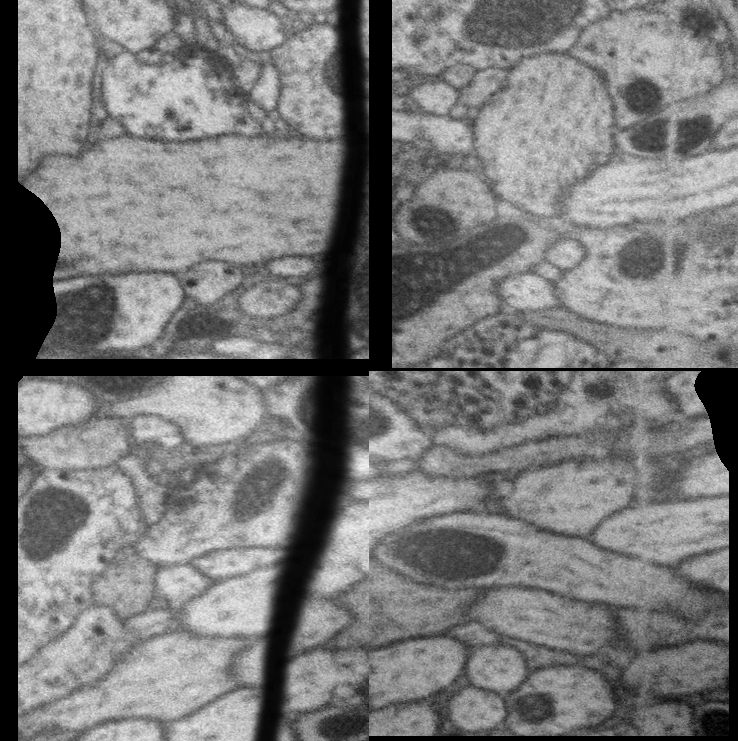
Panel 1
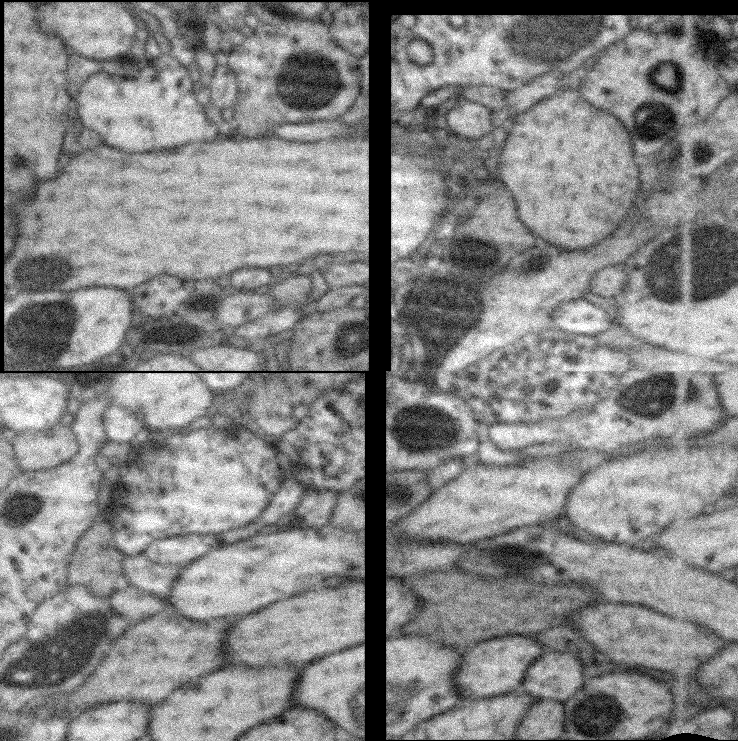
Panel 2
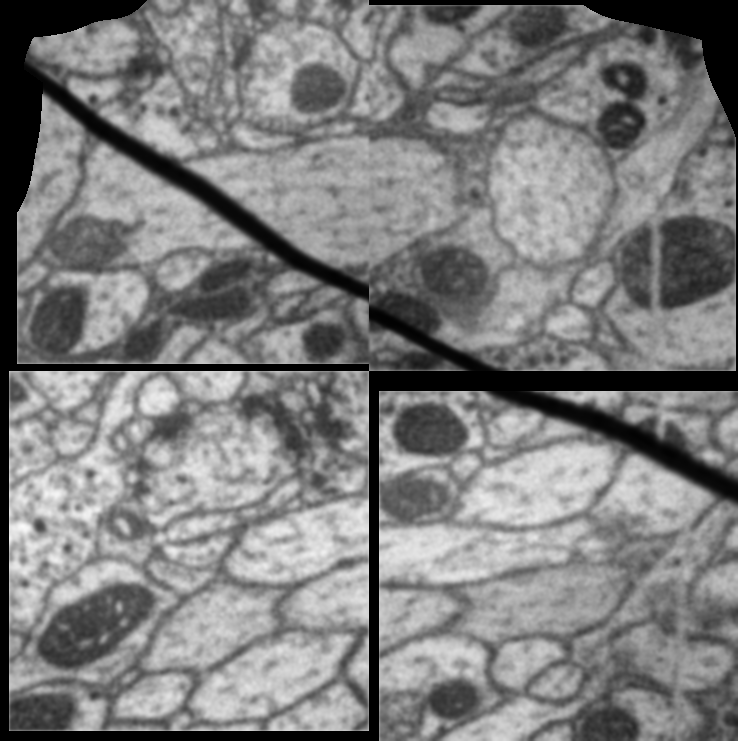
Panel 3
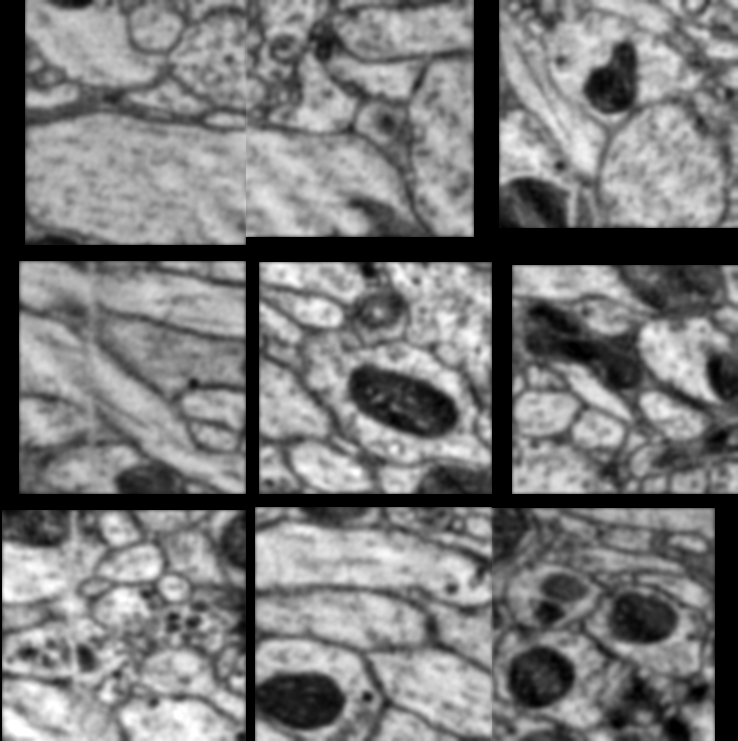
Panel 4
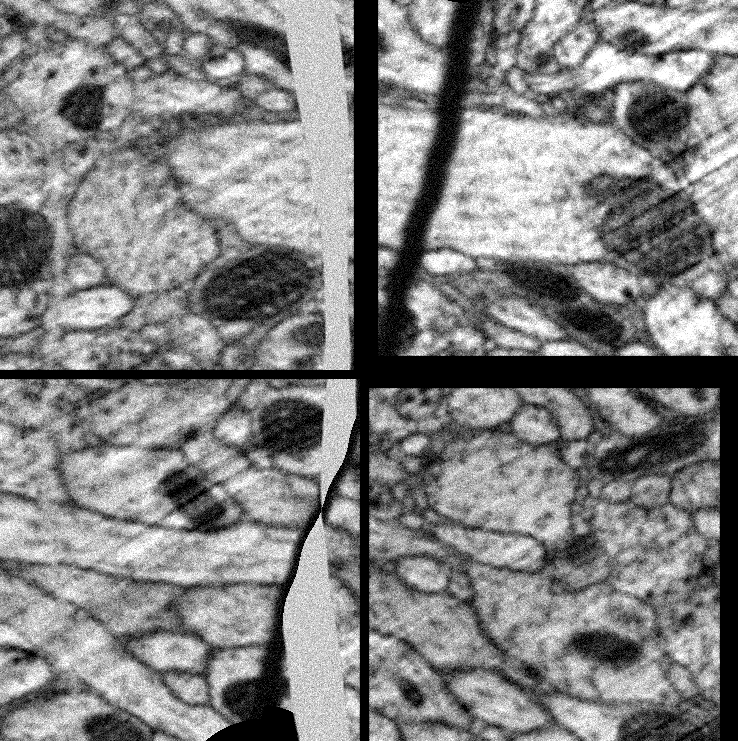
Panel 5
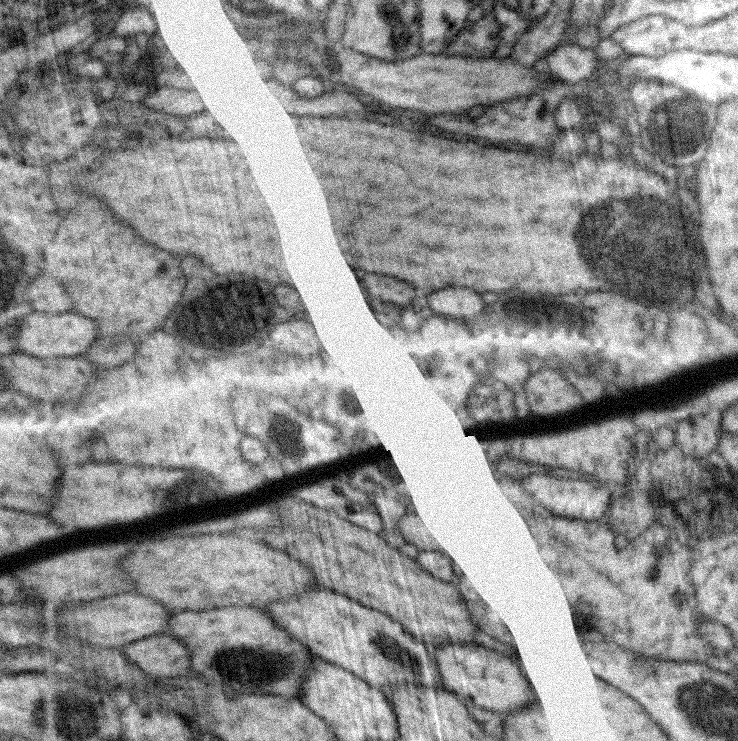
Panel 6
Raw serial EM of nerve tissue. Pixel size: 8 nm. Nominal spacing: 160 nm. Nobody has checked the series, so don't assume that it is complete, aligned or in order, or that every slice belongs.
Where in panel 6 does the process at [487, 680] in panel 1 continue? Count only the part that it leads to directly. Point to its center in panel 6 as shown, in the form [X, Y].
[164, 655]

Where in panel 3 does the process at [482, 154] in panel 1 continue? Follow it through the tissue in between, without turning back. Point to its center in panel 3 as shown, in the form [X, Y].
[548, 183]

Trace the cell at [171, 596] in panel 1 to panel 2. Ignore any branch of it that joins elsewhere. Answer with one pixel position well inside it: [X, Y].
[143, 574]

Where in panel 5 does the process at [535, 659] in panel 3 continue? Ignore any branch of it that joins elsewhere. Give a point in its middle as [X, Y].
[163, 651]

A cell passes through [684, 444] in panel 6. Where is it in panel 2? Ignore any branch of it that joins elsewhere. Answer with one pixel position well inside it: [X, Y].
[38, 449]

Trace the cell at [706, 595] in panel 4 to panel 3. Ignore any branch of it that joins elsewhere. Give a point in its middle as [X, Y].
[321, 297]

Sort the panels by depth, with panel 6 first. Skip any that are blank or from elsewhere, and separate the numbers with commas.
6, 5, 4, 3, 2, 1

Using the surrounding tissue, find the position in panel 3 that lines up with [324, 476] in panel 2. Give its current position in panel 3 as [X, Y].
[342, 454]

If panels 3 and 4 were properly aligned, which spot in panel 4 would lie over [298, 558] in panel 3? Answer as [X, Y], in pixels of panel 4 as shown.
[460, 589]

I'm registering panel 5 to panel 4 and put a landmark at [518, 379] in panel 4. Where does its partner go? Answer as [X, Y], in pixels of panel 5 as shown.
[505, 340]

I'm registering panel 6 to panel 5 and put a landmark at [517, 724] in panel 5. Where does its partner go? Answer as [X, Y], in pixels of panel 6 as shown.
[533, 714]

